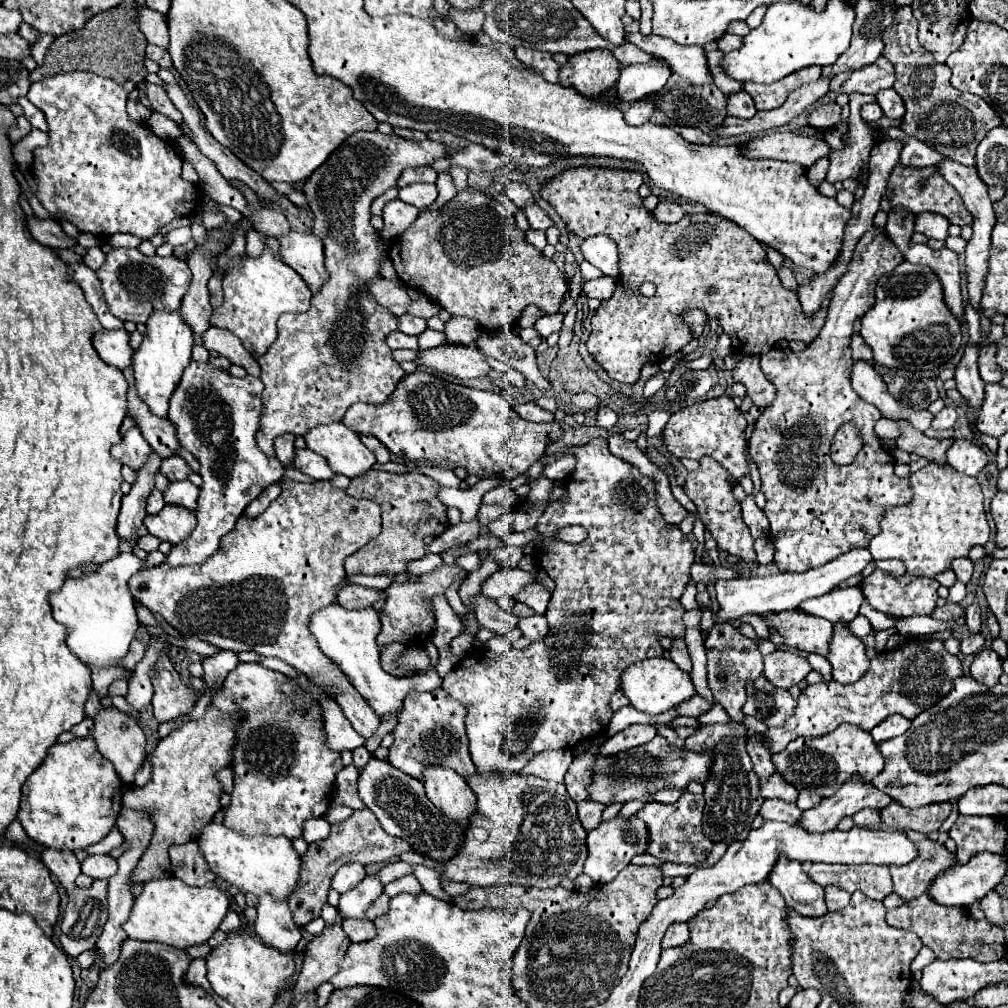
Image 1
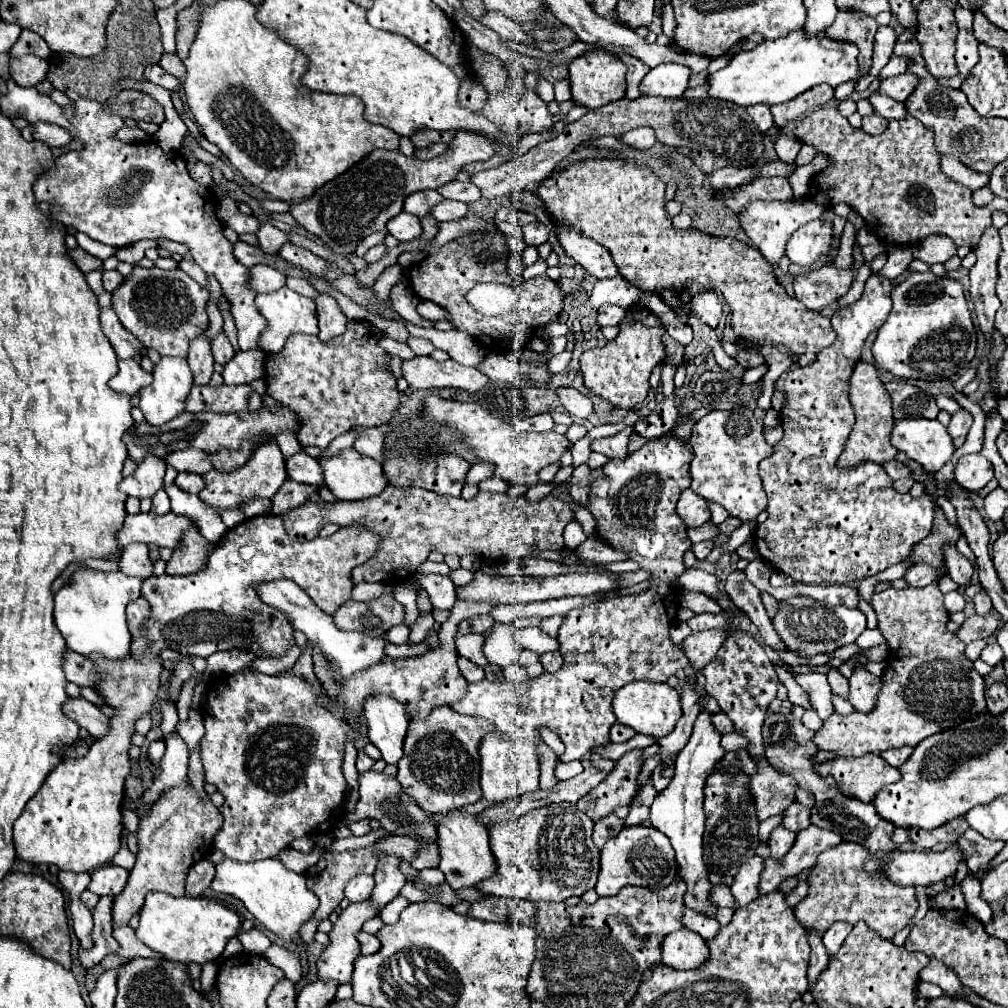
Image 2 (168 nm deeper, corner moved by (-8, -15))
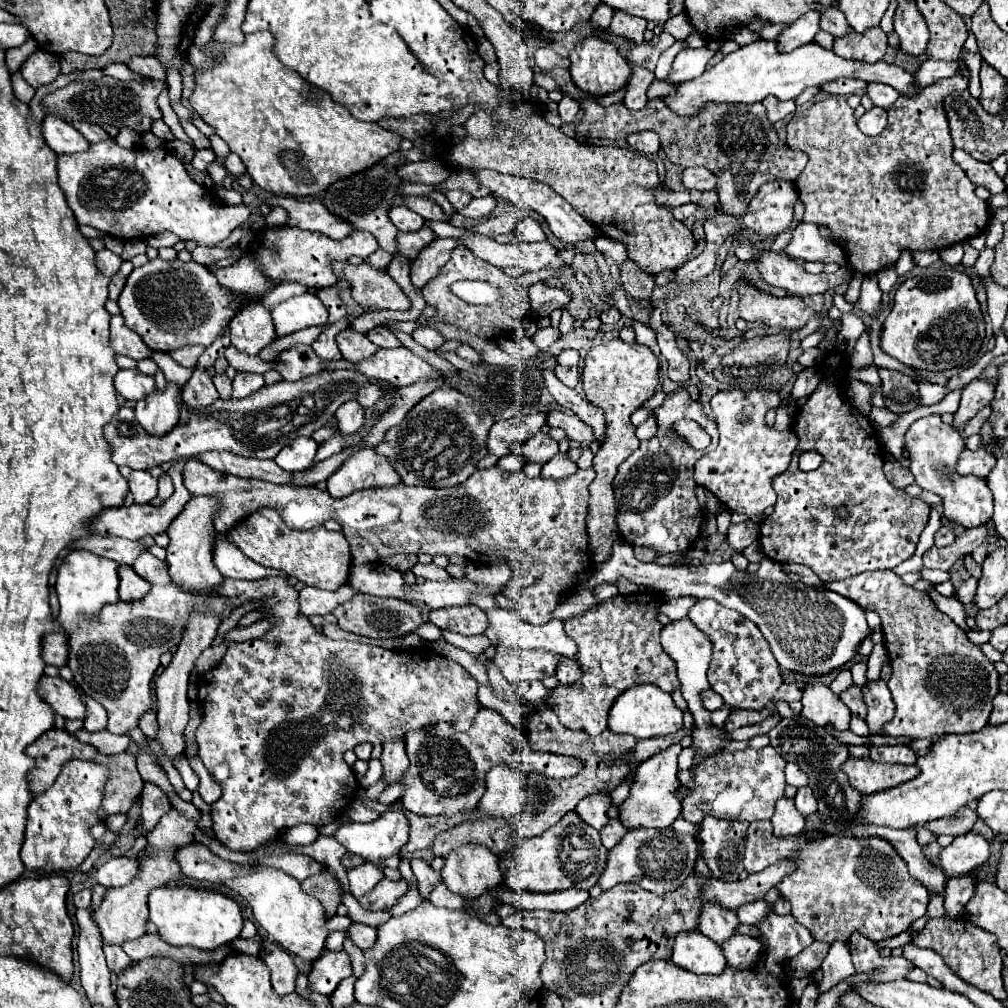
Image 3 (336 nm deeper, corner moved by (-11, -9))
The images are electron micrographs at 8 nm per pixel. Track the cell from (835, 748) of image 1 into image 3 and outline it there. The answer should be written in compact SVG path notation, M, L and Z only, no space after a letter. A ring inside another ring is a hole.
M850 757L850 761L844 763L842 771L848 775L850 785L862 795L898 787L914 779L916 773L920 773L916 765L876 765L876 761L872 759L854 759L854 757Z

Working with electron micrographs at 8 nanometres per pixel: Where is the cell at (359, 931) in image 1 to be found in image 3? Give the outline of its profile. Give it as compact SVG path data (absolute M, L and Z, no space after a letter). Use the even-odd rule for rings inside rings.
M352 923L346 933L352 939L352 943L360 949L368 949L376 941L376 929L368 927L368 925L362 925L362 923Z

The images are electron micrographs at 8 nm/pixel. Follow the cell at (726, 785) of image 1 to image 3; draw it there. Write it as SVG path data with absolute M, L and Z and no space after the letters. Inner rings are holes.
M706 817L702 821L700 843L702 857L712 873L720 881L738 881L744 871L744 833L748 825L736 821L716 821L716 817Z

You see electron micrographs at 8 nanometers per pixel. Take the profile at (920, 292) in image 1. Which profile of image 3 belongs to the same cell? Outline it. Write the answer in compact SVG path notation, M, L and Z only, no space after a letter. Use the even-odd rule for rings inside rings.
M940 267L930 275L906 279L894 293L894 305L884 319L882 349L912 369L948 371L972 363L984 339L984 317L968 275Z

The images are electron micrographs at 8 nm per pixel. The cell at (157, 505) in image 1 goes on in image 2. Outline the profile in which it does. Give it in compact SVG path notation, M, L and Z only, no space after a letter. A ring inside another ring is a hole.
M161 489L157 491L157 495L153 497L153 507L151 507L153 515L167 515L169 513L169 497L167 493Z

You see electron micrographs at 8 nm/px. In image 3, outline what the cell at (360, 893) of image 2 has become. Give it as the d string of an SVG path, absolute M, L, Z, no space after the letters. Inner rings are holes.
M364 863L358 865L354 869L350 869L346 873L348 877L348 885L350 885L350 893L354 897L362 897L364 893L368 893L380 879L384 879L384 873L380 873L380 869L372 863Z

